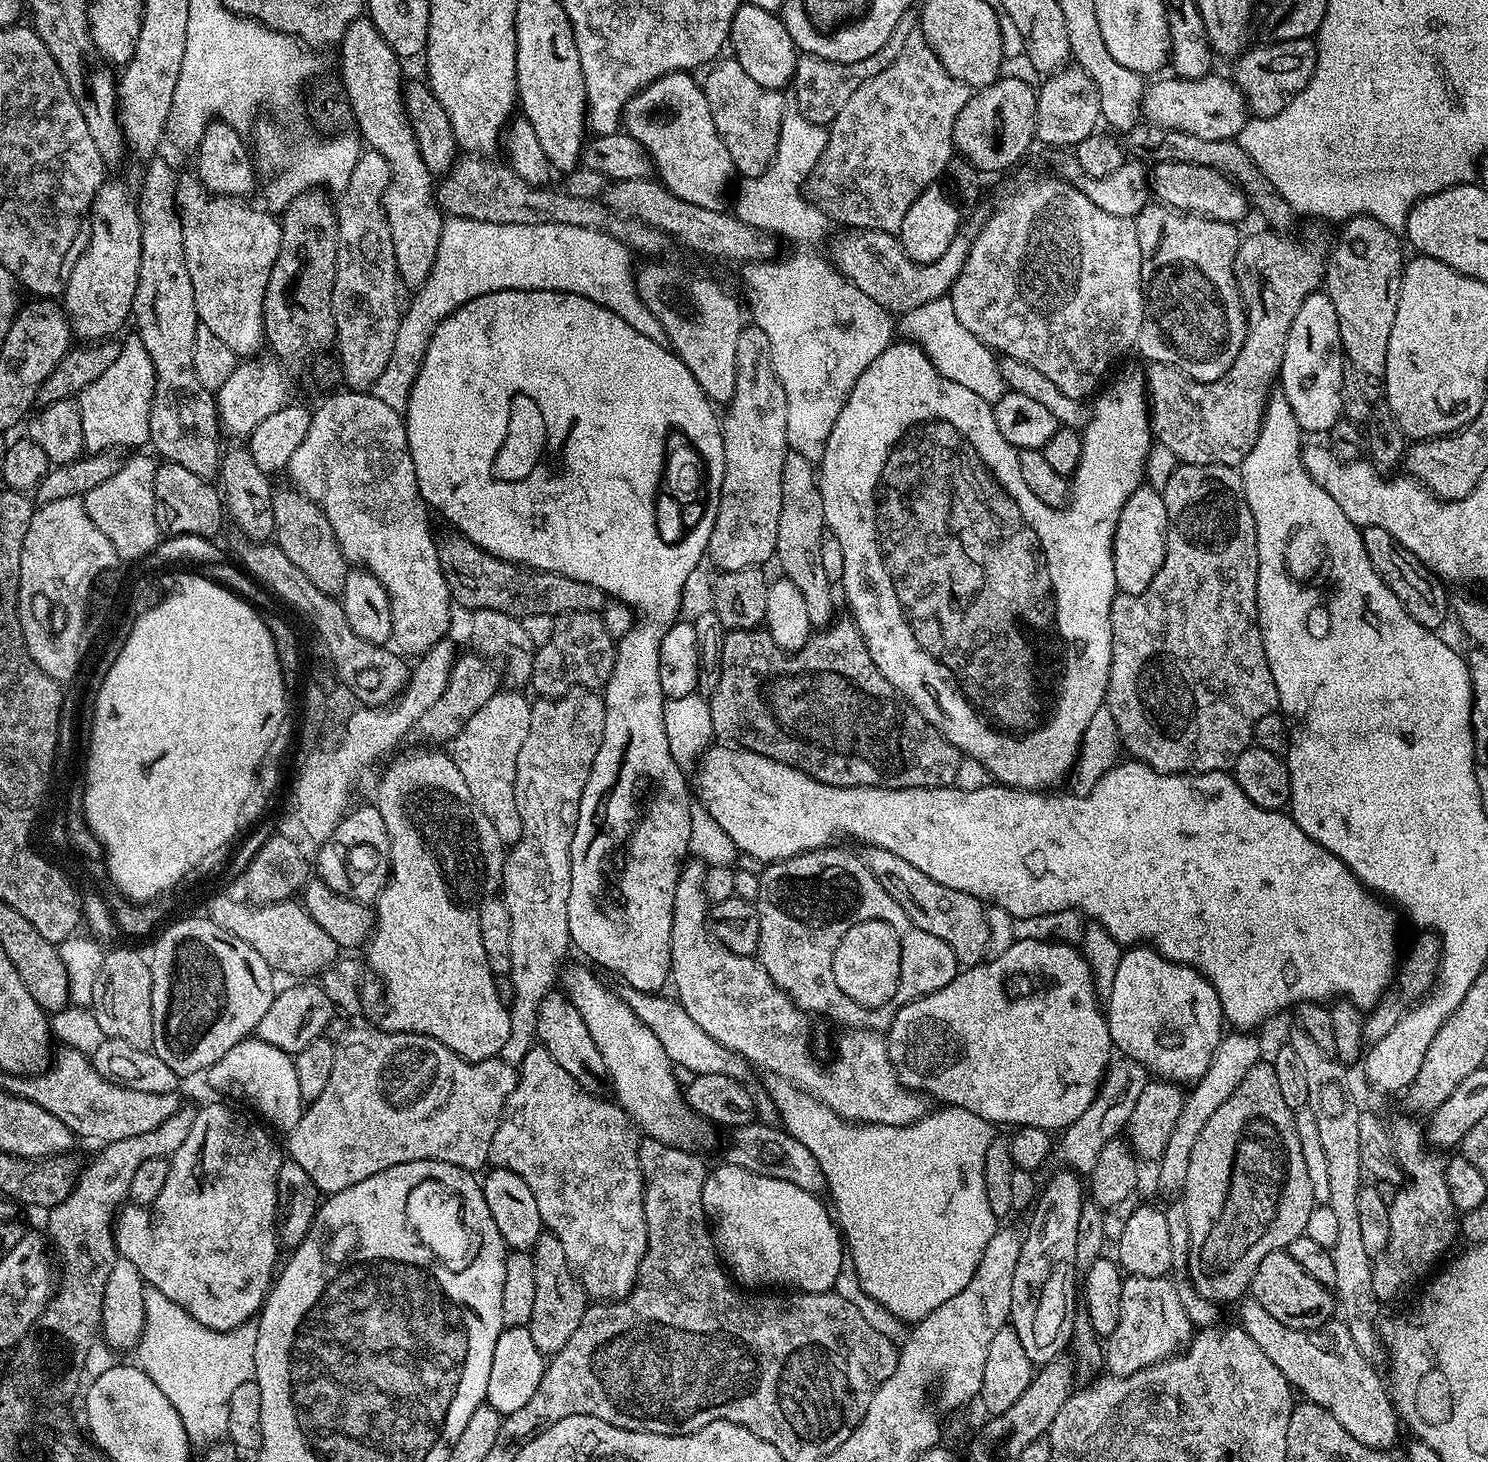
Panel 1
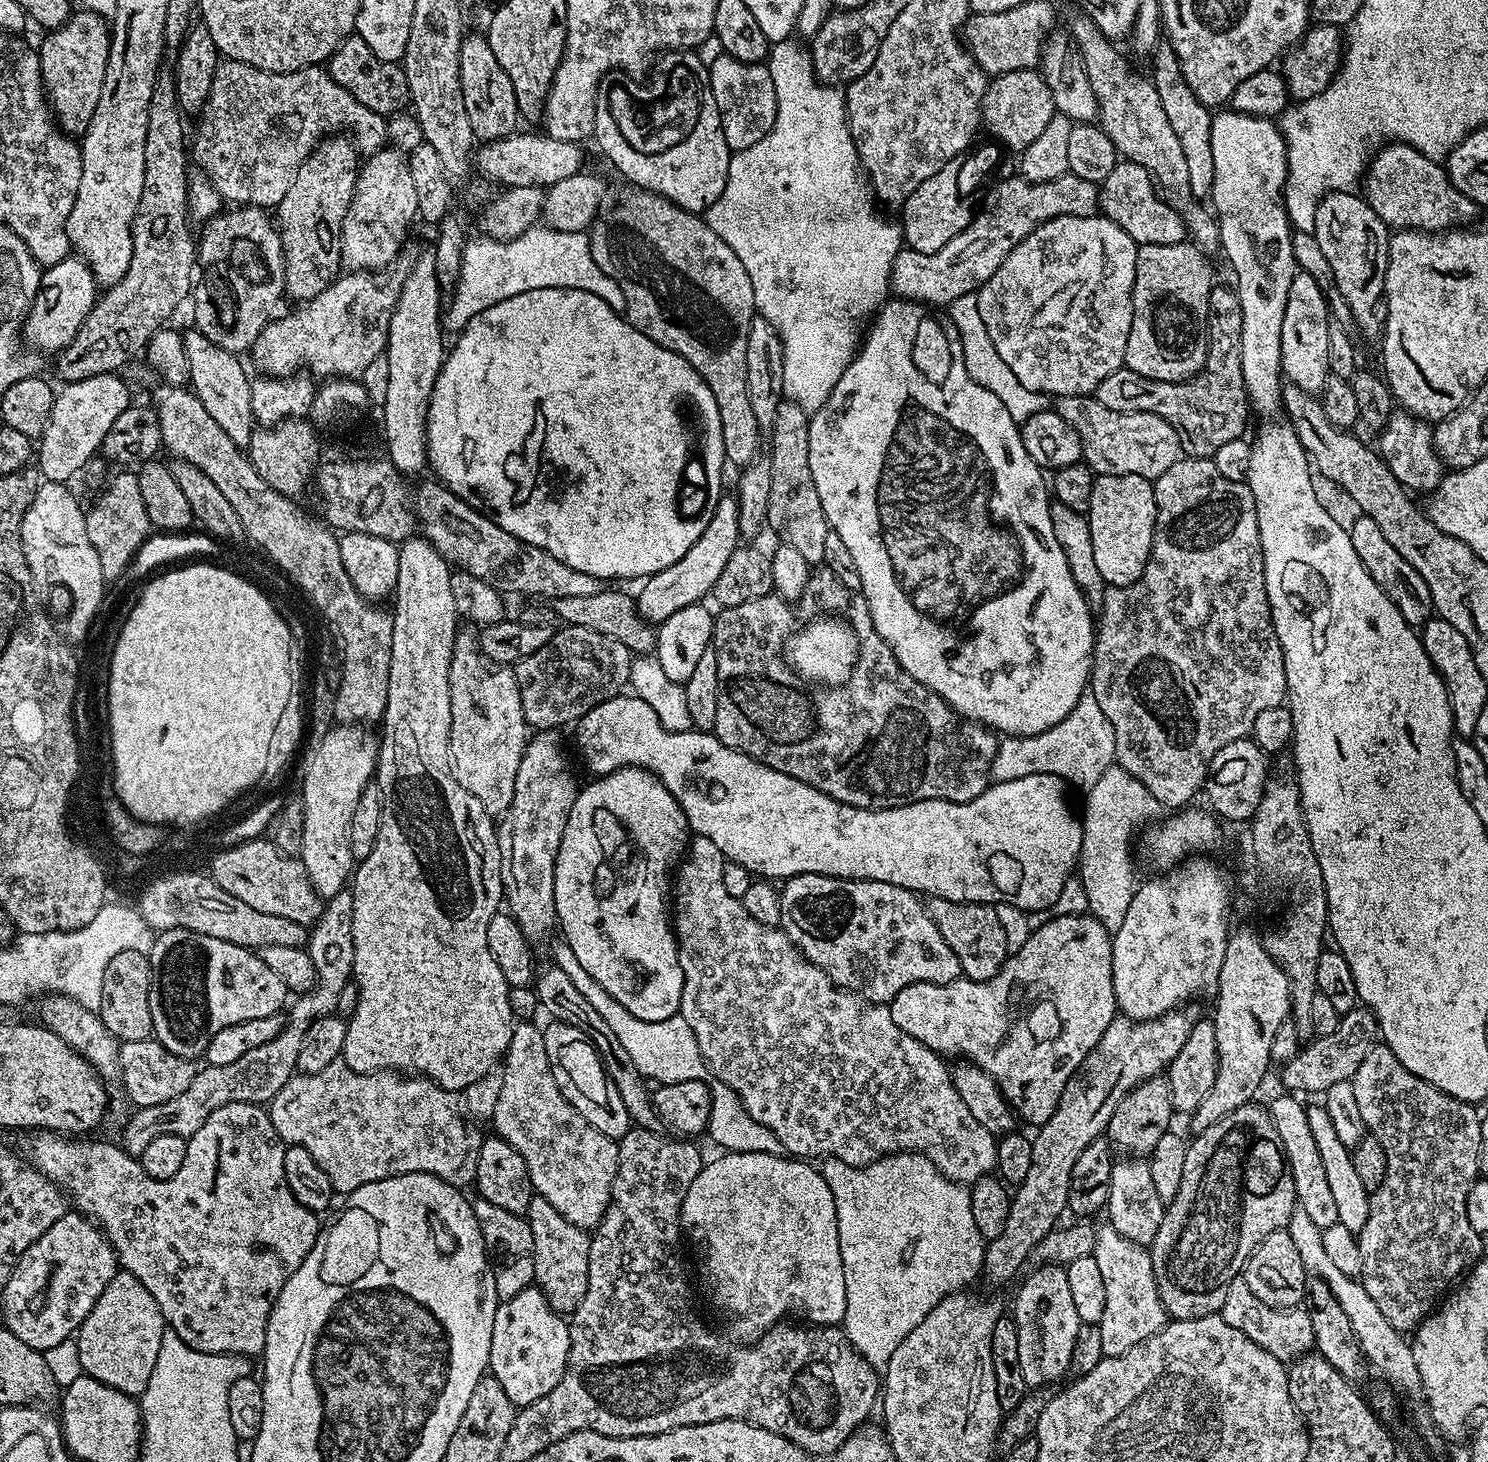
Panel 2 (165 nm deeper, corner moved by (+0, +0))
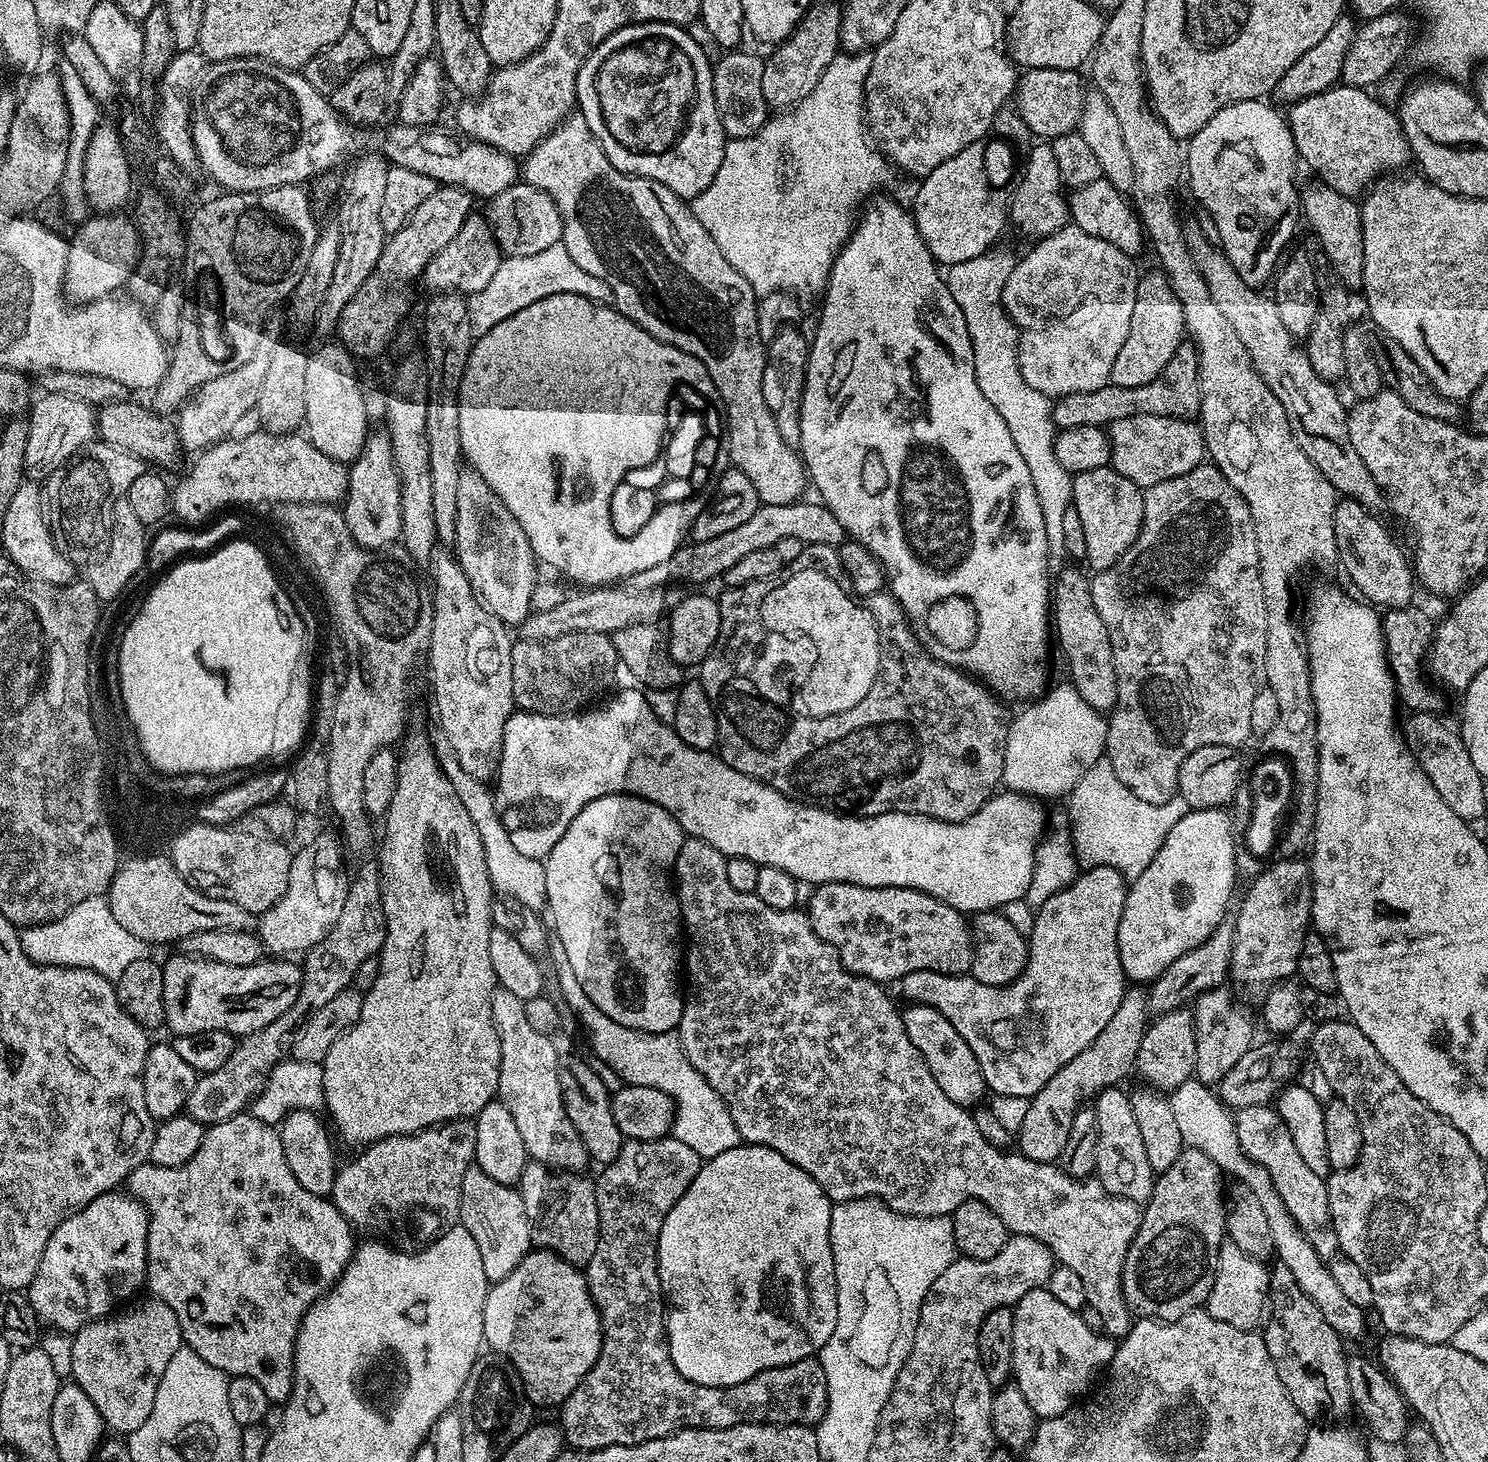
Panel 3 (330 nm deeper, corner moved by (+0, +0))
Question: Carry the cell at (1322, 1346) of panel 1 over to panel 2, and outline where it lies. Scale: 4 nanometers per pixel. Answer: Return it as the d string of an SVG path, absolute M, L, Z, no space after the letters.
M1242 1278L1230 1282L1230 1286L1226 1290L1226 1302L1221 1306L1218 1314L1226 1322L1230 1322L1230 1326L1234 1326L1234 1330L1242 1330L1242 1334L1246 1334L1246 1338L1250 1338L1250 1342L1258 1342L1258 1346L1262 1346L1262 1350L1274 1354L1274 1358L1279 1360L1295 1362L1301 1356L1309 1355L1313 1351L1315 1340L1310 1326L1308 1309L1303 1306L1294 1308L1270 1306L1266 1302L1262 1302L1262 1298L1256 1297Z

